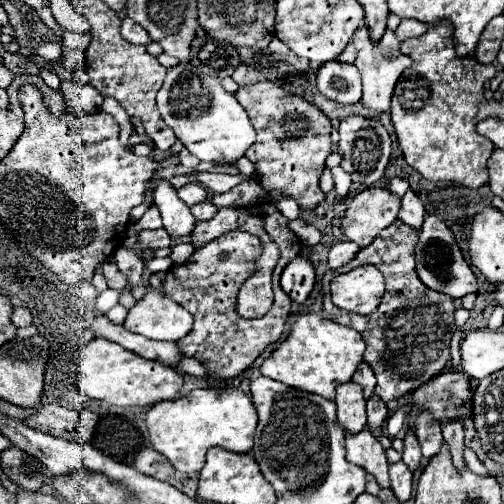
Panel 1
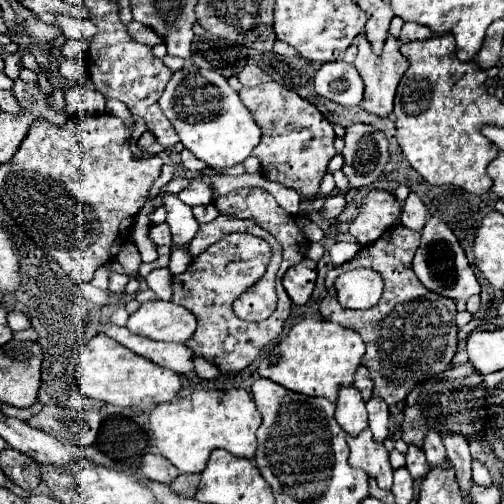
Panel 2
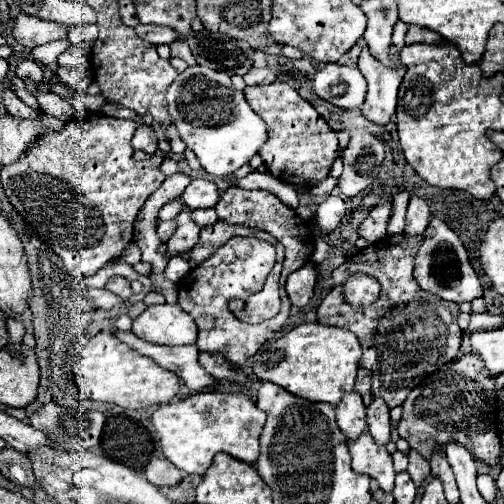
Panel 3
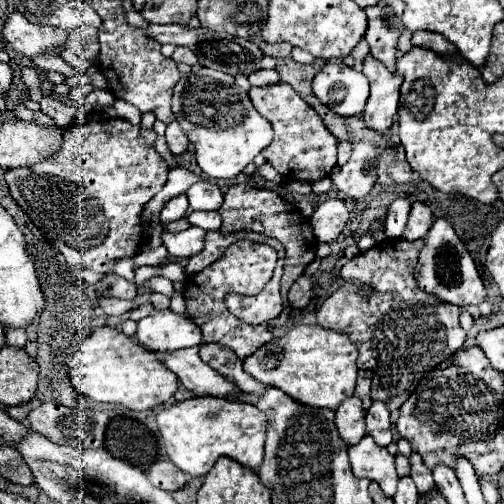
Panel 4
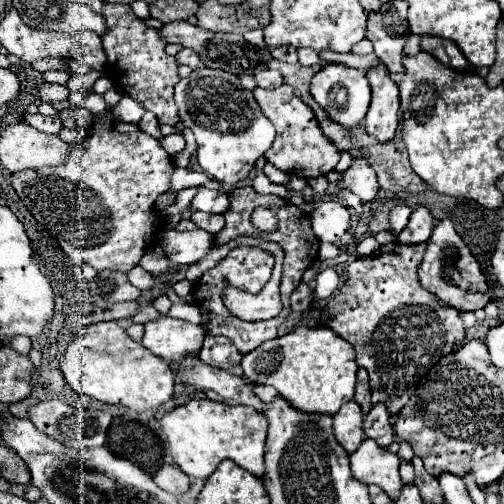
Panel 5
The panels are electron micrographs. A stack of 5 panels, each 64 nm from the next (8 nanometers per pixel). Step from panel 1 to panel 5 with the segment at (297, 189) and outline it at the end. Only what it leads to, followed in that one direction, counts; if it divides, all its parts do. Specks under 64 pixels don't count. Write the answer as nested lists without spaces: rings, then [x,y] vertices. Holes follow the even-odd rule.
[[[282,84],[274,90],[254,88],[252,94],[254,94],[258,106],[262,108],[264,116],[276,126],[276,140],[270,146],[270,150],[264,154],[264,158],[270,164],[274,164],[278,170],[282,170],[286,174],[296,174],[300,178],[326,176],[330,170],[336,168],[340,154],[338,154],[336,146],[332,144],[332,140],[328,140],[324,136],[312,108],[302,102],[296,88]]]

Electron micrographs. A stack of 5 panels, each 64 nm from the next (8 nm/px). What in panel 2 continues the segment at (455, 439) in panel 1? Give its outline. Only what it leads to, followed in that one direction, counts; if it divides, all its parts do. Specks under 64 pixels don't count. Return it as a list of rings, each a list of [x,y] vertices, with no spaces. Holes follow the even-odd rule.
[[[452,432],[452,434],[444,434],[444,446],[448,452],[448,460],[454,464],[460,490],[466,496],[470,490],[470,478],[472,478],[472,472],[470,472],[472,458],[470,458],[468,442],[460,432]]]

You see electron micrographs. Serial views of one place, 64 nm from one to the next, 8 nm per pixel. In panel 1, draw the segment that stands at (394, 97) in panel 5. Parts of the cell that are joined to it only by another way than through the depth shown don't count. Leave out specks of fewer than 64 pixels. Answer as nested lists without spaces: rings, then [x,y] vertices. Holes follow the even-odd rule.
[[[362,26],[362,28],[356,30],[352,42],[354,42],[356,50],[358,50],[358,56],[356,56],[354,66],[360,70],[362,84],[364,84],[362,104],[368,106],[368,108],[372,108],[374,112],[388,112],[390,110],[390,98],[392,98],[392,92],[394,92],[394,86],[396,86],[396,80],[412,64],[412,58],[400,52],[400,42],[398,42],[398,38],[396,38],[396,34],[392,30],[386,30],[384,36],[378,42],[374,42],[370,38],[370,34],[368,34],[368,28]]]

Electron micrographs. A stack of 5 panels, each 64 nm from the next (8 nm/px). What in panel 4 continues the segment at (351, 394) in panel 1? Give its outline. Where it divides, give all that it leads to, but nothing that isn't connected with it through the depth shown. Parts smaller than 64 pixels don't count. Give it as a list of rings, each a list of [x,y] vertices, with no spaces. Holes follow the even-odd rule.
[[[358,396],[346,398],[338,408],[336,408],[336,428],[340,432],[340,438],[350,446],[358,444],[360,438],[366,434],[366,424],[364,424],[364,408],[362,400]]]

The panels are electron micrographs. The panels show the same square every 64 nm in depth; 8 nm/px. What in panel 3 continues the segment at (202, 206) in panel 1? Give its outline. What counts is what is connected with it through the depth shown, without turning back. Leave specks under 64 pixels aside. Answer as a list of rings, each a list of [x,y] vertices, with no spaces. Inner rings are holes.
[[[198,208],[198,210],[192,210],[192,220],[196,220],[198,226],[208,226],[208,224],[216,222],[218,216],[216,216],[214,208]]]

